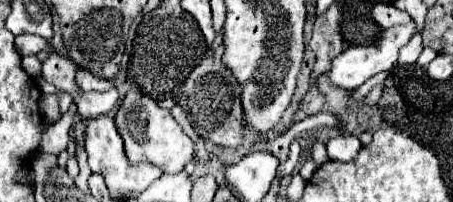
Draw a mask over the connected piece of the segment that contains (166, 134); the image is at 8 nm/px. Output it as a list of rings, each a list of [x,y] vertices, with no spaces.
[[[129,91],[121,99],[121,107],[115,115],[115,125],[125,143],[125,153],[131,163],[153,163],[163,171],[177,173],[193,159],[193,141],[183,133],[181,125],[173,119],[169,109],[163,109],[151,97]]]

